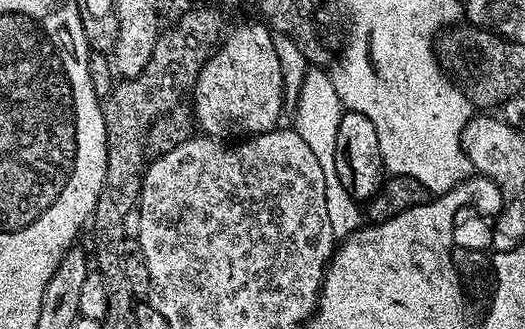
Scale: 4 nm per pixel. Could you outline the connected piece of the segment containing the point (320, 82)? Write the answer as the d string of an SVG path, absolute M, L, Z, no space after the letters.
M311 66L308 74L304 76L303 86L300 87L299 102L293 113L293 128L307 143L315 158L318 159L319 166L322 167L324 185L326 189L327 218L330 219L334 237L345 239L353 232L357 232L365 222L365 216L360 203L353 199L347 190L339 182L335 171L335 145L336 135L339 134L339 122L342 121L342 114L345 111L344 104L341 103L338 90L335 89L332 75L323 71L317 66Z

